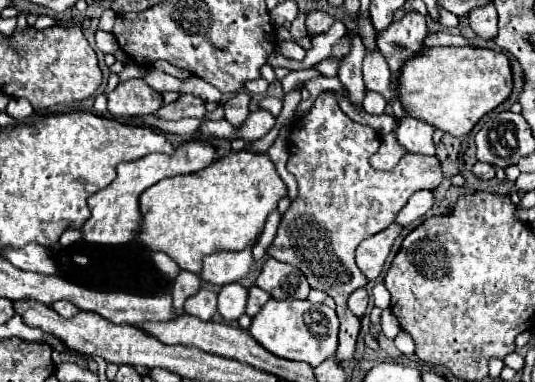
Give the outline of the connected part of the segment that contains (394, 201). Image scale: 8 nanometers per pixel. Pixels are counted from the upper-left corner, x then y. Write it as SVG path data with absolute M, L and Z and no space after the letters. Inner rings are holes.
M330 91L318 95L312 109L304 117L294 119L294 123L290 125L290 131L292 131L292 135L288 139L290 141L288 143L288 149L290 149L288 171L298 181L298 199L290 205L290 209L280 219L276 239L266 253L282 263L290 263L290 265L298 267L308 277L308 283L312 289L320 289L336 301L336 313L340 319L340 337L338 337L336 359L352 361L354 349L356 349L356 339L360 333L360 319L352 315L346 301L348 301L350 293L354 293L360 287L366 287L366 283L368 283L366 275L356 267L354 251L366 237L386 229L394 221L396 213L408 203L408 199L416 191L436 189L440 185L440 181L442 181L440 161L438 161L438 157L430 157L430 155L404 155L392 171L376 171L370 165L370 155L374 155L380 146L376 133L374 136L374 129L352 121L338 107L336 97Z

